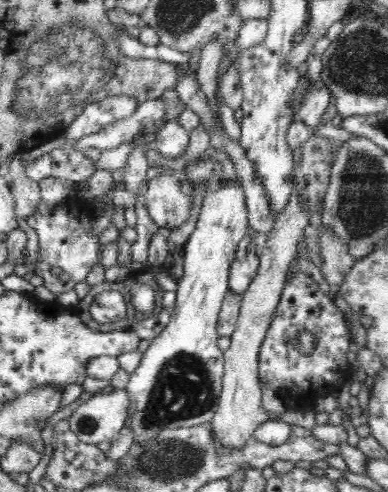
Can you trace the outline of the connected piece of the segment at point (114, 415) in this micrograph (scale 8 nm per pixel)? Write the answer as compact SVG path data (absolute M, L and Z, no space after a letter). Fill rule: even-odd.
M124 388L96 393L84 398L68 418L70 429L86 444L112 441L126 426L128 408L130 398Z

